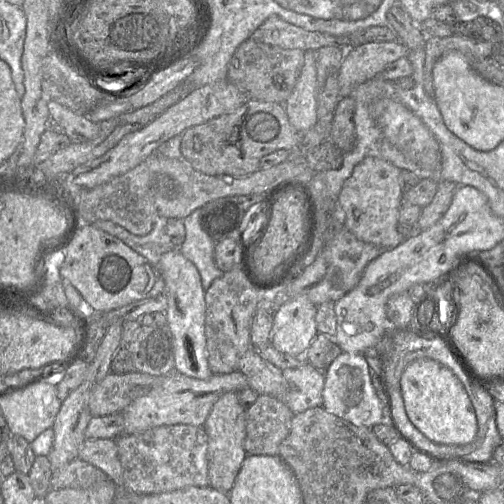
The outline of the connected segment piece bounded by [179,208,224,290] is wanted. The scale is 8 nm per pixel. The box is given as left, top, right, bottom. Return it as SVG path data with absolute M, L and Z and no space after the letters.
M198 208L183 219L185 240L179 250L199 271L202 286L207 290L211 283L224 273L214 262L214 241L201 226L202 210Z

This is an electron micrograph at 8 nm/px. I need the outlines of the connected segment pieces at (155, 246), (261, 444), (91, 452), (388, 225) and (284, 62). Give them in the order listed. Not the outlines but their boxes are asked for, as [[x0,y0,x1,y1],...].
[[91,217,176,269],[244,395,295,456],[78,439,124,487],[338,157,407,250],[227,38,304,104]]

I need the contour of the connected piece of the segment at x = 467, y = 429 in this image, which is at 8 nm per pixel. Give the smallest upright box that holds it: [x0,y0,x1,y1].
[400,358,477,445]

